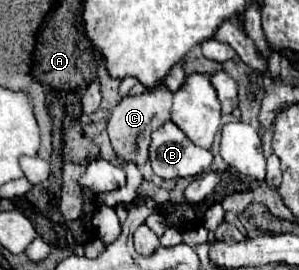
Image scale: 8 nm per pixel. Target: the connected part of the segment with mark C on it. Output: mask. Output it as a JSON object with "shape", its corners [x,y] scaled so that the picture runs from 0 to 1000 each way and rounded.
{"shape":[[[555,315],[488,330],[468,352],[421,352],[381,396],[375,433],[361,448],[361,500],[368,500],[368,522],[375,522],[388,574],[401,581],[401,604],[415,604],[415,596],[482,604],[495,589],[502,500],[515,478],[528,478],[555,448],[569,448],[569,396],[575,396],[575,337]]]}

